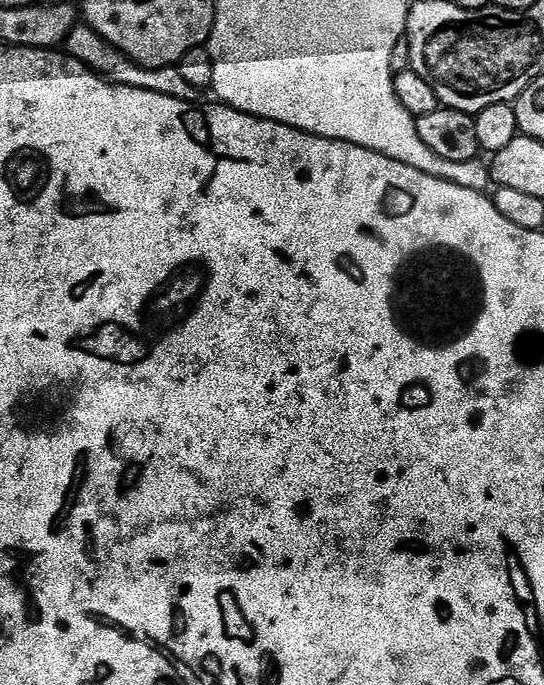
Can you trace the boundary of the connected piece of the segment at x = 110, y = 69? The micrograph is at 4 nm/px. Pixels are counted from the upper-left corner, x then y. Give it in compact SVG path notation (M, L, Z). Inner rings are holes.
M77 26L71 32L66 41L66 52L78 62L82 62L97 76L108 81L109 84L130 86L138 90L154 90L154 94L166 94L170 98L185 100L187 104L195 104L201 99L199 97L202 96L201 89L190 86L190 82L182 78L179 67L147 68L136 64L126 53L120 52L106 38L99 36L94 29L87 26Z

